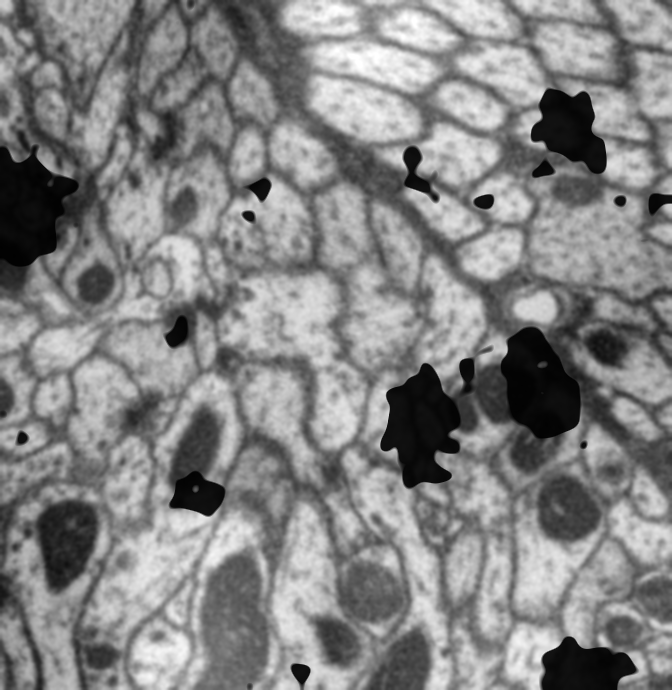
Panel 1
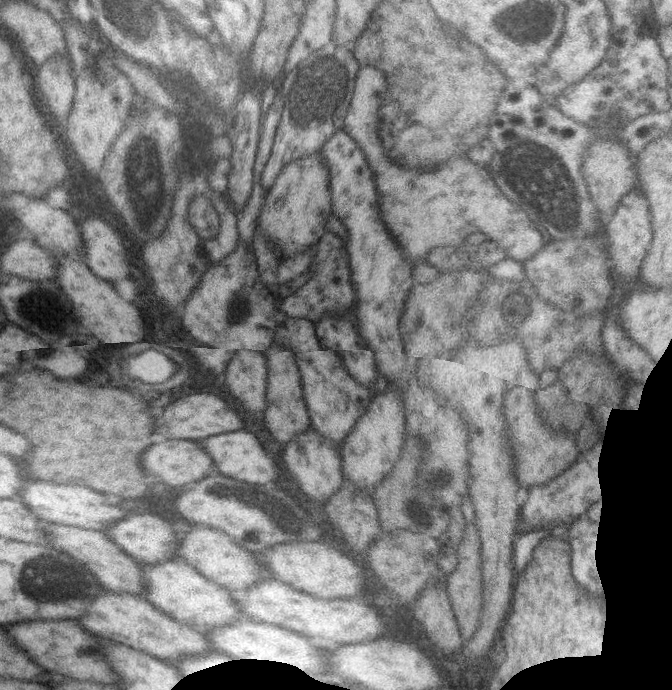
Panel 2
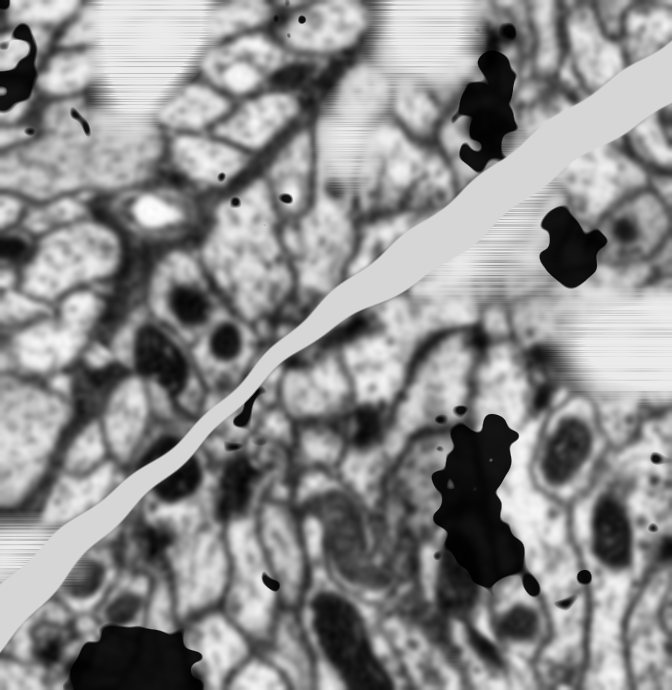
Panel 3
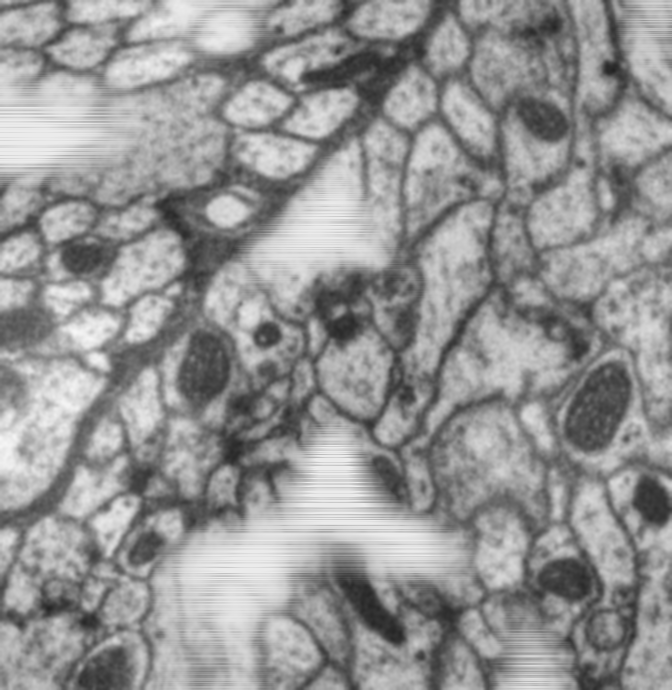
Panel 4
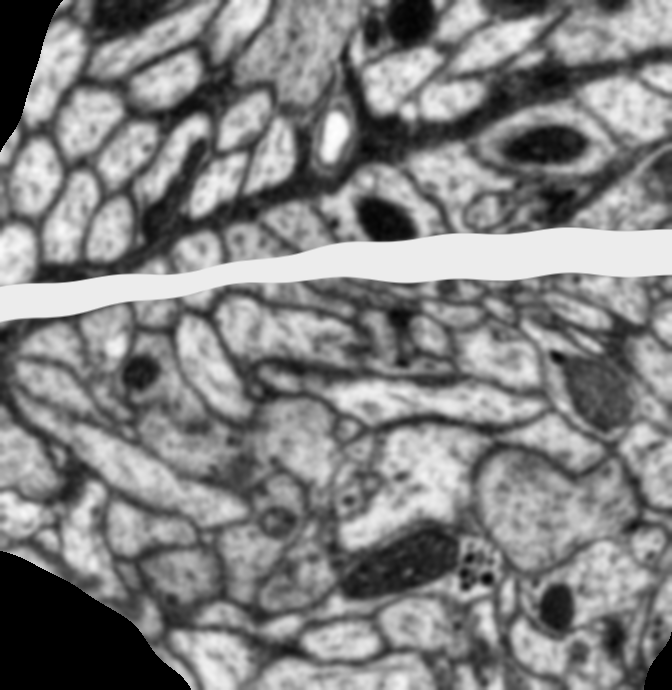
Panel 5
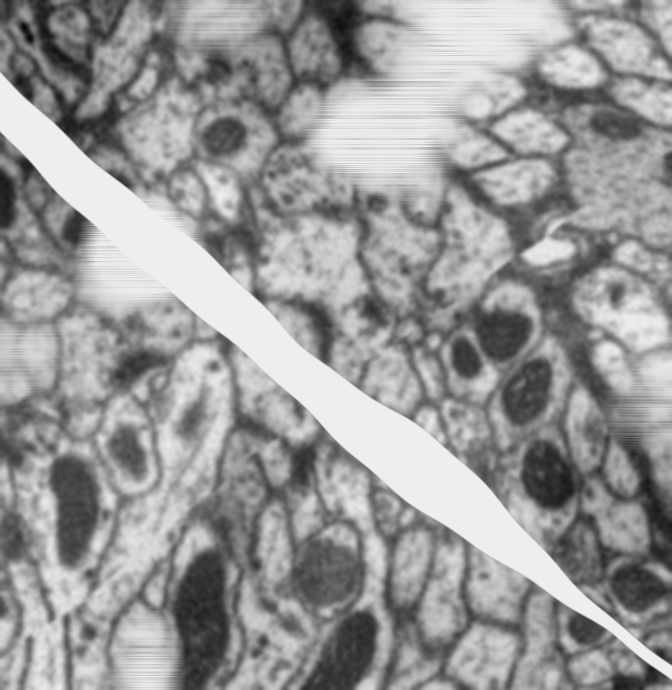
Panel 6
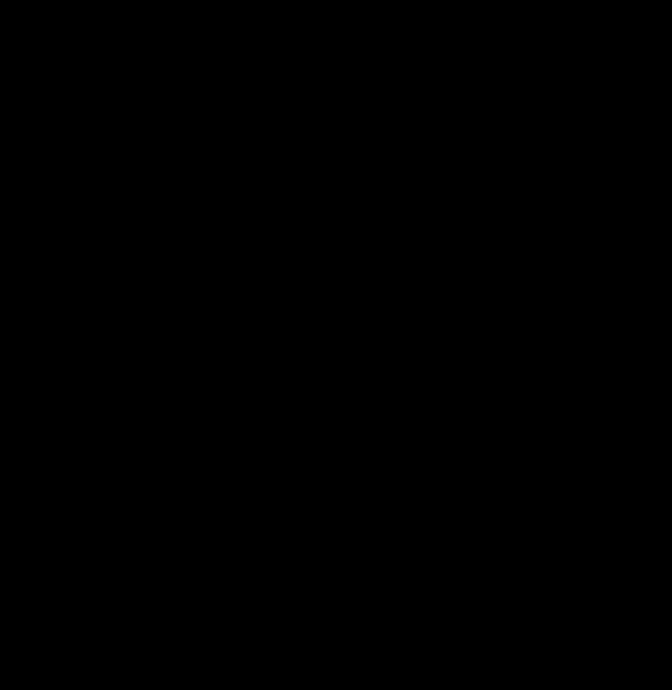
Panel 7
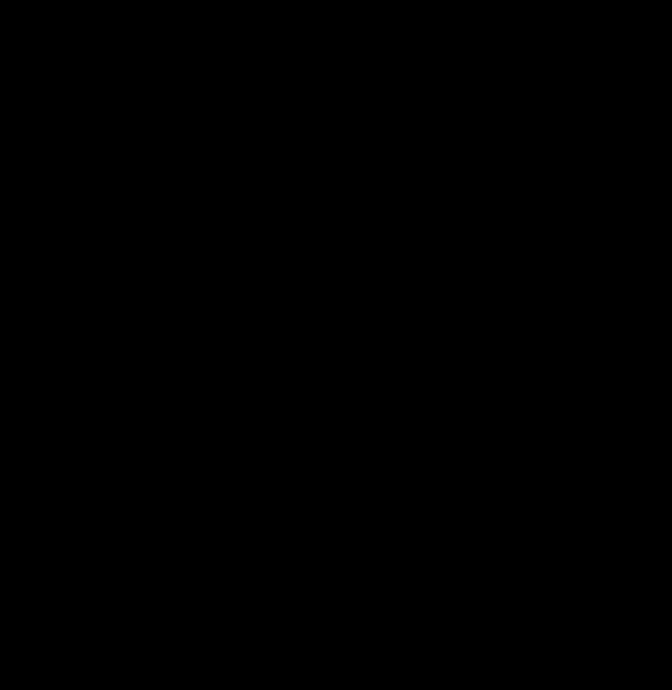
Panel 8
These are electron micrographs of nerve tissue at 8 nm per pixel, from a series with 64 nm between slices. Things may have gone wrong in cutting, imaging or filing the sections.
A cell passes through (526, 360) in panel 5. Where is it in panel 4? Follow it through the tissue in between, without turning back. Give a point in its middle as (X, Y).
(354, 370)

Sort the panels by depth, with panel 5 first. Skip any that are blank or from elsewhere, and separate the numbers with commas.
5, 2, 4, 3, 6, 1

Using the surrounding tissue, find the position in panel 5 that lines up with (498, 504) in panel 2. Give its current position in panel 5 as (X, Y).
(108, 454)

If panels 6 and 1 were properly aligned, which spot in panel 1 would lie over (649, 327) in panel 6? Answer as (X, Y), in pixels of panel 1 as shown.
(646, 380)

